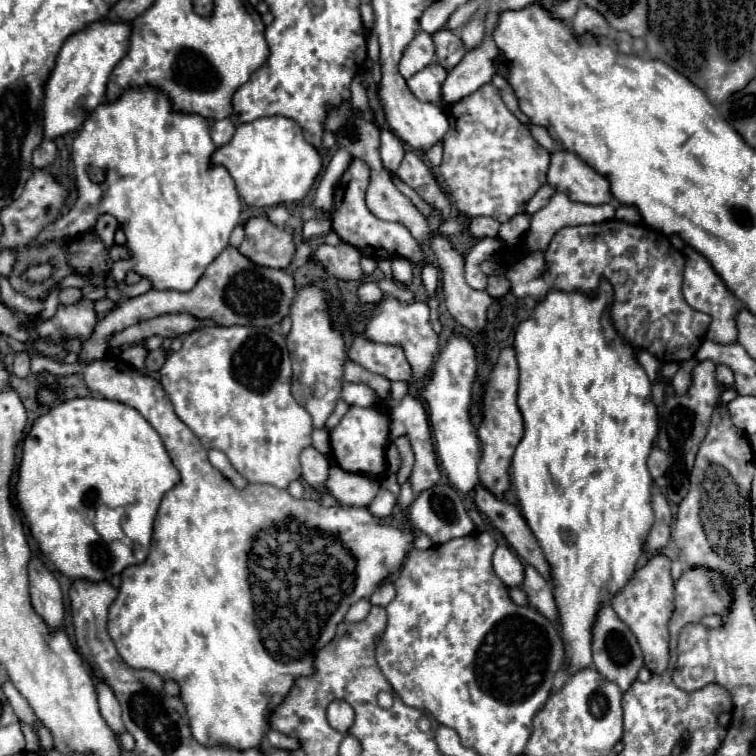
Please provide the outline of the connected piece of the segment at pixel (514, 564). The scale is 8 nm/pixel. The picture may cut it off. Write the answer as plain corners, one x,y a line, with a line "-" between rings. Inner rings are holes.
497,546
493,552
493,572
505,586
519,586
523,582
523,562
507,546

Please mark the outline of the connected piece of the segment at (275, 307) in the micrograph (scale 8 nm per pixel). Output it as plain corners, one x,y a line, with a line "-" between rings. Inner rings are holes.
227,246
213,264
205,270
201,280
191,292
175,290
149,290
141,296
129,298
125,302
115,302
115,308
97,322
93,336
81,344
81,360
99,360
107,354
107,340
111,334
121,332
123,328
149,320
163,314
191,314
197,320
213,320
217,326
255,326
269,328
279,324
289,316
291,304
295,298
295,280
289,270
263,268
239,252
235,246

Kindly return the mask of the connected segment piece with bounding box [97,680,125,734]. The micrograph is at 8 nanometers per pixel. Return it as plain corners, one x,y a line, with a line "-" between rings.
99,680
97,684
97,696
99,696
99,708
101,708
101,716
105,718
105,722
111,726
111,730
115,734
121,734
123,722
121,722
121,708
119,702
115,700
115,694
111,692
109,684
103,684
103,680

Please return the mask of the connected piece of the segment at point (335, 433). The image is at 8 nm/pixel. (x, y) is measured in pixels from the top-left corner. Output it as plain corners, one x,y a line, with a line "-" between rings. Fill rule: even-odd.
351,406
343,420
331,430
331,454
335,462
353,474
365,474
371,478
383,478
385,474
385,446
389,442
389,414
381,408

